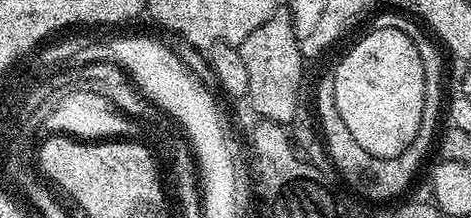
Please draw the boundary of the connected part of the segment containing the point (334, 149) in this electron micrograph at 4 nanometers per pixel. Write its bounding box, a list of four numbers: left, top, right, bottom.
[313,18,445,200]

